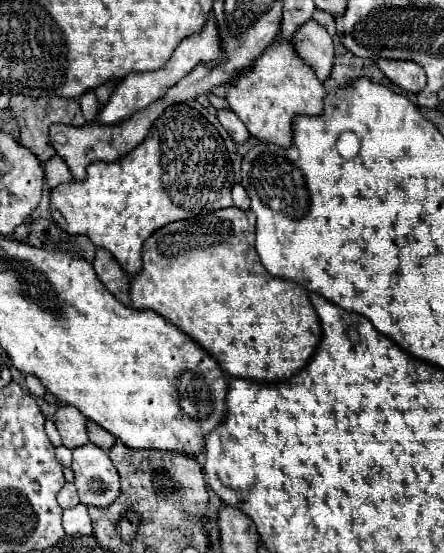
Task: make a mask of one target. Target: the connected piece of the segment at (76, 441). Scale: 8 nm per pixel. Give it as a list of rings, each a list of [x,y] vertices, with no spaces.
[[[62,404],[62,408],[54,414],[54,424],[62,436],[62,444],[70,450],[84,446],[88,442],[86,436],[86,416],[78,412],[74,406]]]

